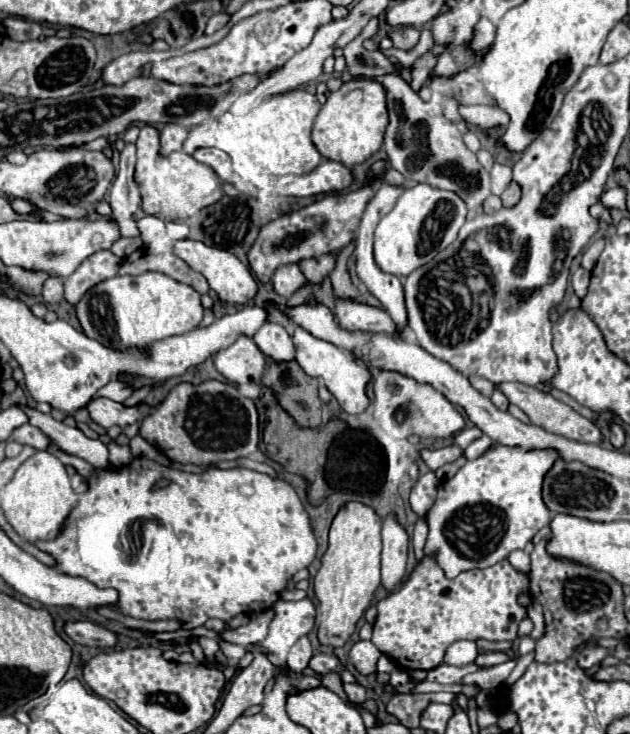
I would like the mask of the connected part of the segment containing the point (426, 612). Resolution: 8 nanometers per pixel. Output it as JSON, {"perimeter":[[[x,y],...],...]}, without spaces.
{"perimeter":[[[427,554],[405,584],[377,602],[371,642],[405,672],[433,670],[443,664],[447,646],[457,640],[515,640],[519,622],[527,616],[517,598],[527,594],[527,588],[527,574],[515,570],[507,558],[483,570],[465,570],[457,578],[445,578],[435,558]]]}

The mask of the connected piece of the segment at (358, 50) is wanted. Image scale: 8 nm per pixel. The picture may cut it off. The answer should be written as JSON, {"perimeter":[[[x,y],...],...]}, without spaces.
{"perimeter":[[[361,36],[351,40],[343,48],[343,56],[347,60],[347,70],[353,76],[363,76],[363,78],[379,78],[383,74],[393,74],[395,68],[389,62],[389,58],[383,52],[369,52],[361,46]]]}

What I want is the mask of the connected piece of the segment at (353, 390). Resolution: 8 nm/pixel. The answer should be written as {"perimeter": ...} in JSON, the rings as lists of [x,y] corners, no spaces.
{"perimeter":[[[301,326],[295,328],[295,334],[293,334],[293,344],[295,344],[295,350],[297,350],[297,362],[299,366],[309,374],[309,376],[315,376],[319,380],[323,380],[323,384],[329,388],[329,392],[337,398],[339,406],[349,412],[349,414],[359,414],[367,408],[369,404],[369,398],[365,393],[365,388],[371,379],[371,373],[367,366],[359,361],[355,361],[352,356],[349,356],[347,352],[335,348],[333,344],[329,342],[323,342],[315,336],[311,336],[307,330],[303,330]]]}

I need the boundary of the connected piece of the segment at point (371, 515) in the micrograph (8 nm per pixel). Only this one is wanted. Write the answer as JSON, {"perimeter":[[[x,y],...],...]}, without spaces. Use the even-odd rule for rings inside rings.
{"perimeter":[[[347,502],[345,506],[341,506],[329,526],[329,546],[321,558],[321,568],[315,576],[315,594],[319,598],[317,636],[323,646],[343,646],[347,642],[347,638],[355,632],[359,618],[369,608],[373,592],[377,590],[377,586],[381,582],[379,556],[381,556],[381,516],[371,506],[365,506],[361,502]]]}

